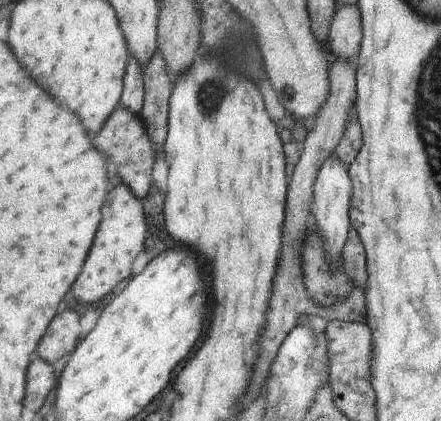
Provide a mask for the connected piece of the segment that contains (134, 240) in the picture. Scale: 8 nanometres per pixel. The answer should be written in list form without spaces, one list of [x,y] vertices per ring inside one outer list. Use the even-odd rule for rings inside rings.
[[[123,182],[109,190],[101,212],[102,219],[97,236],[86,256],[82,271],[71,288],[71,292],[75,294],[75,303],[79,302],[88,307],[100,305],[102,299],[105,299],[119,282],[131,276],[131,265],[145,248],[149,235],[143,207]]]

